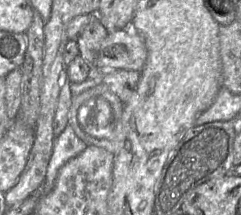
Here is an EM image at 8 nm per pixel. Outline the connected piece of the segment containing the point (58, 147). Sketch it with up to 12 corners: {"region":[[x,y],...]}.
{"region":[[70,124],[55,137],[40,196],[53,189],[59,169],[86,147]]}

